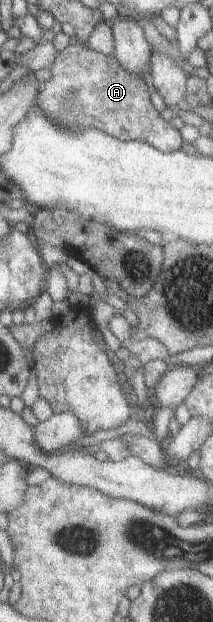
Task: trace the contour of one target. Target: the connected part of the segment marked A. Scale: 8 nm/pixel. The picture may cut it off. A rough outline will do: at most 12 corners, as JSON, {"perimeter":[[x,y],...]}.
{"perimeter":[[77,42],[58,52],[35,103],[71,105],[85,128],[181,149],[145,80]]}

